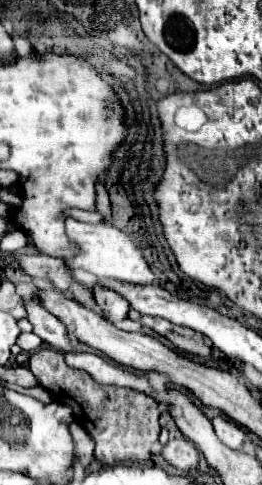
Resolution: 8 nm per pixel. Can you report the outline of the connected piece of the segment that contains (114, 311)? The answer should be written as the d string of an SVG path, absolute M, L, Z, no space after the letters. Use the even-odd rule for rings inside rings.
M93 285L93 295L99 303L101 309L105 309L109 313L109 321L119 325L125 317L127 317L127 311L129 311L129 301L125 301L115 289L109 289L109 287L103 287L103 285Z

